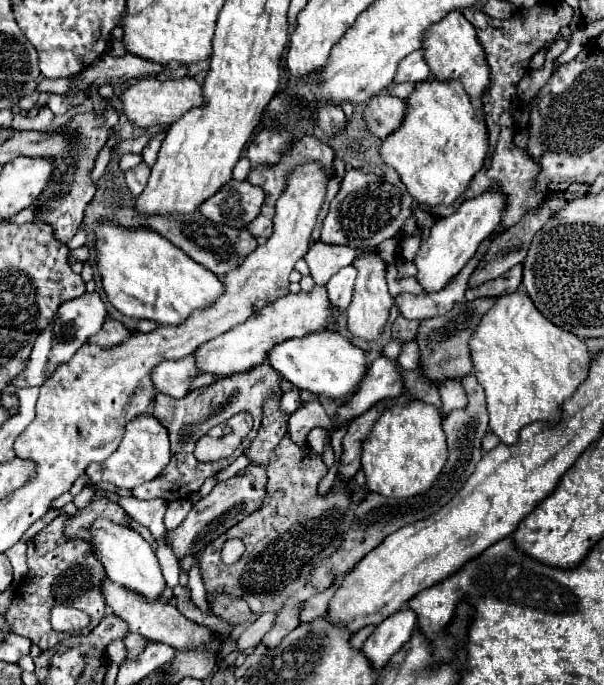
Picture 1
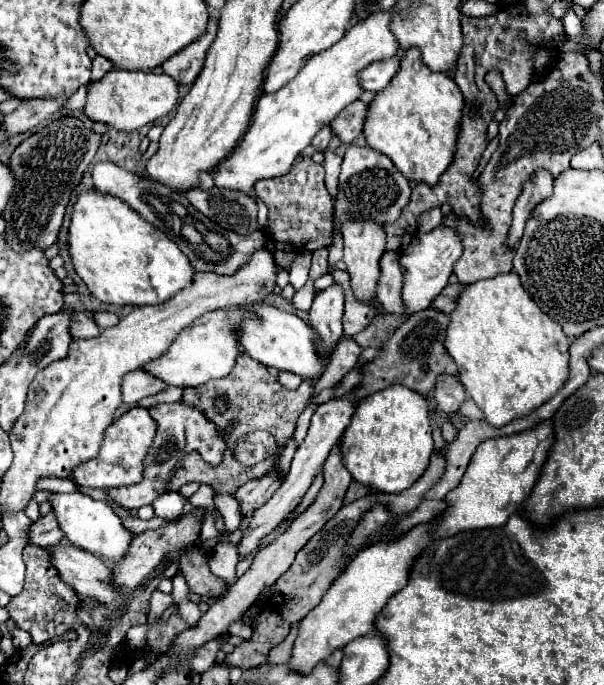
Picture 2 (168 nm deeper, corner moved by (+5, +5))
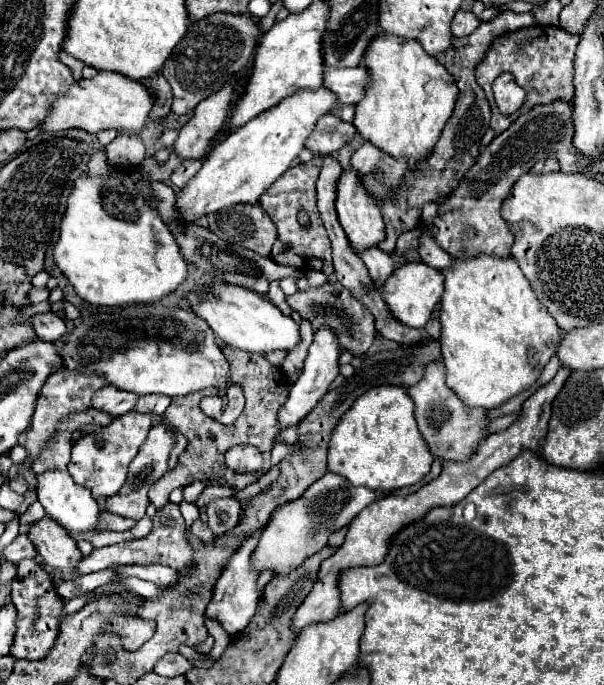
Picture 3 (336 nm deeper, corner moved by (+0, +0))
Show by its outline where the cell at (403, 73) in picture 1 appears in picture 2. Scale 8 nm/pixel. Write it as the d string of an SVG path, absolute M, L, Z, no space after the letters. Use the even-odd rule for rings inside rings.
M394 56L390 60L382 60L382 62L374 62L370 64L362 74L360 74L360 82L366 90L374 90L380 92L384 90L384 86L390 84L390 80L396 76L396 72L400 70L400 62L402 56Z

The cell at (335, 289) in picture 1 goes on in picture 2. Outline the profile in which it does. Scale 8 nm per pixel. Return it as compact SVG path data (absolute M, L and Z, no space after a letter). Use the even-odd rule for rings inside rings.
M332 284L318 292L310 308L310 326L322 340L322 350L332 352L342 336L342 314L344 314L344 288Z

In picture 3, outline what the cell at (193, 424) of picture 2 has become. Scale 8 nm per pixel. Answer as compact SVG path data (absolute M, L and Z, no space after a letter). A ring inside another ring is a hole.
M153 425L149 431L149 437L145 439L145 445L141 445L137 457L131 461L129 465L129 479L125 481L125 489L121 489L121 493L115 493L113 497L107 497L103 507L109 513L121 515L121 517L131 517L131 519L141 519L145 515L145 509L149 505L149 497L147 491L149 487L161 477L165 475L169 469L173 469L177 465L177 457L181 455L181 451L187 447L187 439L179 433L175 433L173 429L169 429L167 425Z

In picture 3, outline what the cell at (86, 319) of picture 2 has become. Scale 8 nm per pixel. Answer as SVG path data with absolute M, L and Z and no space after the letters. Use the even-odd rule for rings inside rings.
M53 311L37 313L31 321L33 321L33 329L41 341L57 341L59 337L63 337L67 333L65 319L61 319Z

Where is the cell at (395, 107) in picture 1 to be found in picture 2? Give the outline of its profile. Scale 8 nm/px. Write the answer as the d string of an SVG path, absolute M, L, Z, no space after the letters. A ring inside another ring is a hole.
M356 100L348 104L330 124L342 142L352 142L356 136L362 134L366 116L368 116L368 104L364 104L362 100Z

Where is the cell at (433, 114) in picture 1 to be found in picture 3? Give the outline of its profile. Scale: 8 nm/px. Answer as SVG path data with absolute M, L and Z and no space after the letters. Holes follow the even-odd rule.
M397 35L373 37L363 65L369 69L369 85L365 87L365 97L355 105L353 125L357 133L393 157L427 157L457 101L459 91L449 71L427 55L421 43Z

